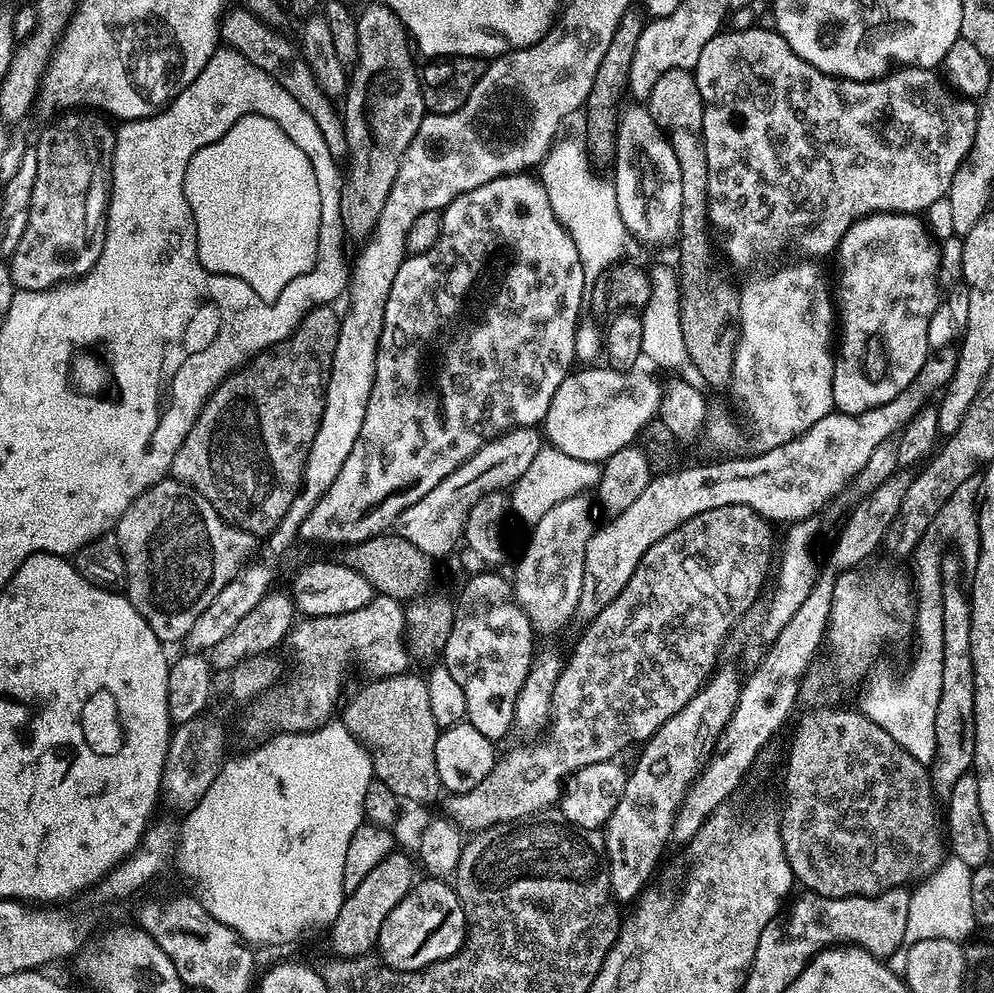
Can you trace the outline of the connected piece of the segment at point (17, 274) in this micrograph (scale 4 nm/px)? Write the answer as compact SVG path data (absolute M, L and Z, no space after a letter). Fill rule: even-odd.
M84 110L76 116L76 120L64 120L61 124L52 124L40 137L34 140L34 151L38 158L38 178L34 178L34 194L30 202L30 218L26 226L26 234L22 234L22 242L10 254L10 271L12 274L13 285L20 290L34 290L35 292L45 292L47 288L55 288L62 284L75 282L84 276L95 266L98 258L102 254L104 245L104 226L106 223L106 213L108 211L108 198L112 187L112 159L116 149L116 128L104 128L100 120L88 120L89 113Z

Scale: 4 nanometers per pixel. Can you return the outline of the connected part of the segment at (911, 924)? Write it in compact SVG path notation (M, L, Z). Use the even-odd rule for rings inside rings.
M949 855L938 871L930 874L910 892L910 910L906 914L905 945L922 942L926 938L946 938L964 942L969 939L972 928L977 927L974 906L970 906L970 878L972 868L962 858Z

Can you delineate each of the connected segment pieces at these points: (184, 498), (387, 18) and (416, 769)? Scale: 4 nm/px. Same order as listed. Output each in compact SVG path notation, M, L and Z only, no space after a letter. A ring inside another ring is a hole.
M175 478L160 480L141 496L134 498L132 505L116 523L114 531L128 571L128 600L136 607L138 614L146 618L150 630L154 630L154 634L162 642L183 641L187 637L202 610L206 610L206 606L210 606L210 602L214 602L214 598L222 594L222 586L229 584L241 568L249 563L251 556L248 555L258 544L257 537L227 524L218 510L214 510L214 506L210 506L210 502L202 498L202 494L198 494L198 490Z
M372 2L364 13L360 12L357 15L356 22L357 60L351 65L348 91L342 97L342 103L344 103L342 140L345 145L348 143L348 169L345 167L342 172L339 203L345 237L349 241L364 242L378 226L378 217L382 214L382 206L386 206L390 186L394 186L394 178L398 178L398 166L414 134L418 134L418 126L425 118L426 109L420 89L418 64L412 61L413 49L410 47L410 37L402 21L389 8L382 6L379 2Z
M405 674L402 676L382 676L379 678L369 679L369 684L364 684L352 697L347 700L343 705L344 716L342 716L342 722L350 730L350 734L354 734L356 739L364 745L372 754L372 770L375 779L381 780L388 789L391 790L395 796L399 796L401 801L408 802L408 800L413 800L416 804L428 804L436 795L441 795L442 789L440 786L440 779L438 778L438 766L434 762L434 746L436 745L436 737L438 735L438 727L434 720L434 715L430 712L430 699L427 694L427 682L423 675L412 676L413 674Z

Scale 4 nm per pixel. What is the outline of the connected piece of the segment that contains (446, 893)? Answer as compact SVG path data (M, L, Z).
M424 878L413 884L406 898L402 898L402 902L398 902L398 906L394 906L390 914L386 914L386 922L382 922L376 948L379 959L388 967L403 972L413 972L419 968L429 968L439 960L450 959L464 944L465 931L464 904L458 898L455 887L444 878Z

